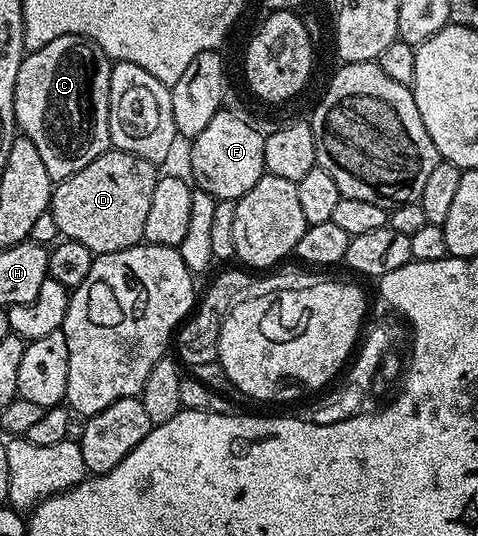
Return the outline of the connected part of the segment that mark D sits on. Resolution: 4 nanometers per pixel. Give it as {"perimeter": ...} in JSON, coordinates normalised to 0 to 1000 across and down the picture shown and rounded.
{"perimeter":[[[222,280],[213,291],[199,295],[199,302],[182,302],[182,310],[165,317],[165,325],[117,338],[111,366],[103,371],[100,396],[115,407],[121,435],[136,448],[172,453],[203,478],[280,463],[303,446],[308,390],[316,384],[316,362],[324,354],[331,326],[331,315],[314,299],[301,299],[282,287]]]}

